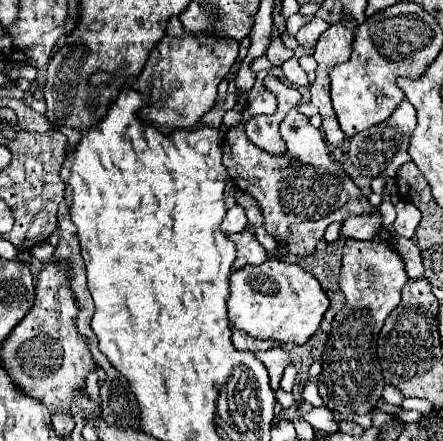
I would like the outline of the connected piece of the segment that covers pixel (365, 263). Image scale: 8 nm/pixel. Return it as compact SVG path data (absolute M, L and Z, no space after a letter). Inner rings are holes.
M352 239L344 243L340 289L346 295L346 305L334 317L334 327L328 333L328 343L322 353L322 371L316 385L320 397L328 399L328 403L338 401L336 393L342 393L346 415L370 413L382 397L384 379L376 357L376 341L384 319L400 303L400 293L406 281L408 275L404 263L392 245L376 239Z

